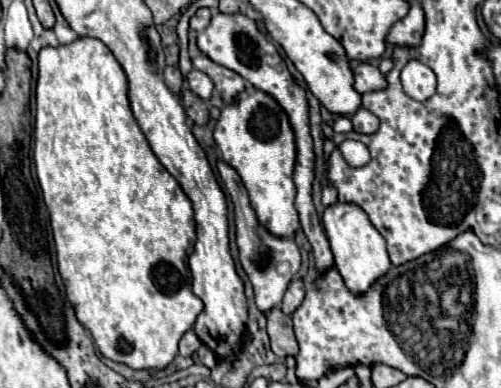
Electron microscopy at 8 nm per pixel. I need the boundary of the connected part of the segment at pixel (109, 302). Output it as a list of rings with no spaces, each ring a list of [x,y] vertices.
[[[92,37],[76,39],[70,45],[60,47],[44,47],[38,55],[40,65],[40,77],[36,87],[36,123],[34,123],[34,163],[38,181],[43,193],[46,209],[50,213],[50,225],[54,233],[54,245],[56,245],[56,257],[58,257],[58,271],[64,281],[66,299],[72,303],[76,319],[90,331],[96,349],[114,363],[128,365],[132,369],[144,369],[144,371],[162,371],[166,369],[172,359],[178,353],[178,341],[180,337],[192,329],[198,313],[202,311],[202,301],[194,297],[192,293],[192,279],[188,271],[188,255],[194,247],[194,213],[190,199],[180,189],[178,181],[162,167],[162,163],[152,153],[146,137],[142,135],[126,97],[128,85],[126,75],[116,61],[116,57],[110,53],[110,49]]]

